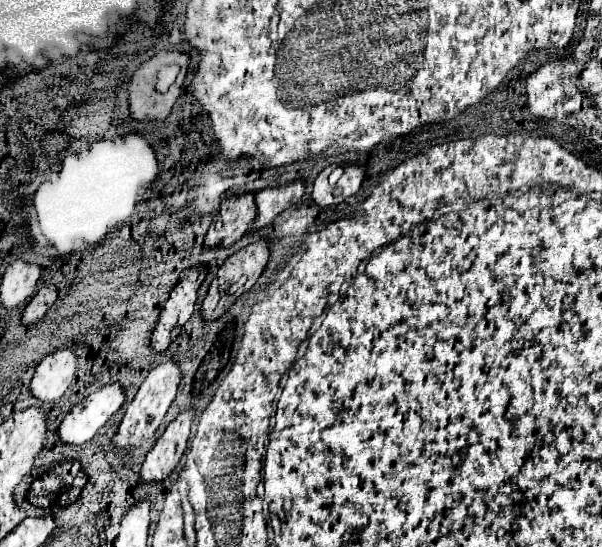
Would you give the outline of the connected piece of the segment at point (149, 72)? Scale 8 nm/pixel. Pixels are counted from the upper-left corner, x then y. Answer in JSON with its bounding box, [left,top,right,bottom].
[128,51,190,121]

